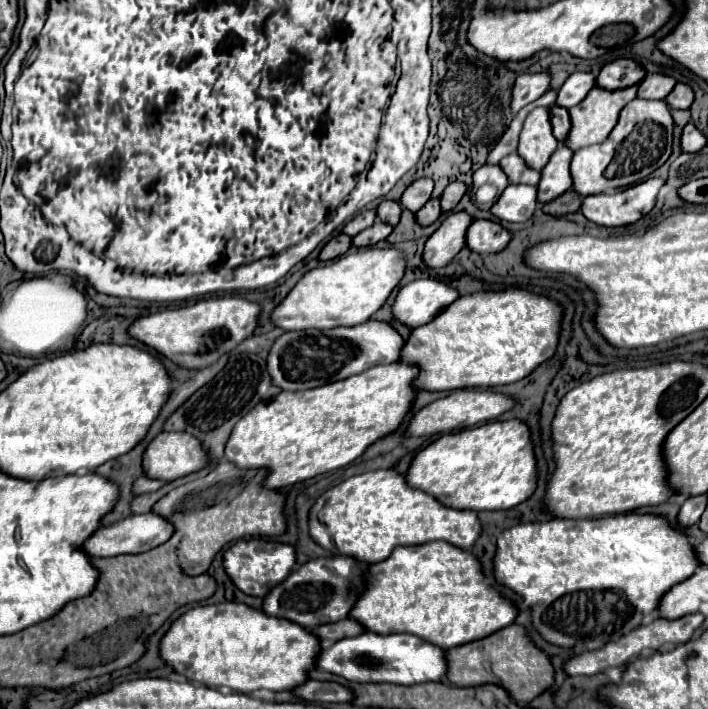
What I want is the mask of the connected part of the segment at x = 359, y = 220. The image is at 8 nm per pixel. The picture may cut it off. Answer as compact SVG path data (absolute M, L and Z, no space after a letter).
M366 209L366 211L360 211L360 213L344 227L344 233L350 235L350 237L354 237L354 235L358 235L360 231L372 227L374 221L376 221L376 211L368 211L368 209Z

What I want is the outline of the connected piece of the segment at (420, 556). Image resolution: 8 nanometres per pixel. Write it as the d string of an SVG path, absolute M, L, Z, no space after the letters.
M430 541L426 545L414 547L396 547L390 559L376 563L368 571L366 593L358 599L356 607L350 611L350 617L358 619L368 631L374 633L412 633L424 641L438 643L444 649L470 643L474 639L484 639L508 625L518 617L518 607L512 599L504 597L488 577L482 573L482 563L470 551L456 547L448 541Z

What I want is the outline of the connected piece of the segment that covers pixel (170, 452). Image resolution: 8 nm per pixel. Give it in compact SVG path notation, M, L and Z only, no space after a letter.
M160 433L144 453L144 471L150 479L174 481L212 465L200 439L188 433Z

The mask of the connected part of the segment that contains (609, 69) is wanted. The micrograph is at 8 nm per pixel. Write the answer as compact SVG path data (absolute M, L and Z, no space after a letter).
M616 59L602 67L596 83L604 89L624 89L638 85L646 77L646 71L634 59Z

